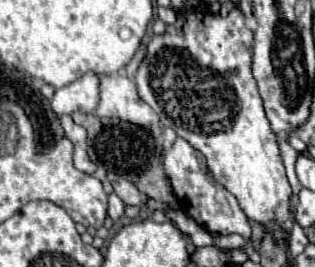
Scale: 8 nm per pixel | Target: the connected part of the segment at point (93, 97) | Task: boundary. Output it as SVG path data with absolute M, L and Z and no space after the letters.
M89 71L75 83L55 91L51 107L57 115L65 113L93 113L99 103L99 81L101 77L95 71Z

